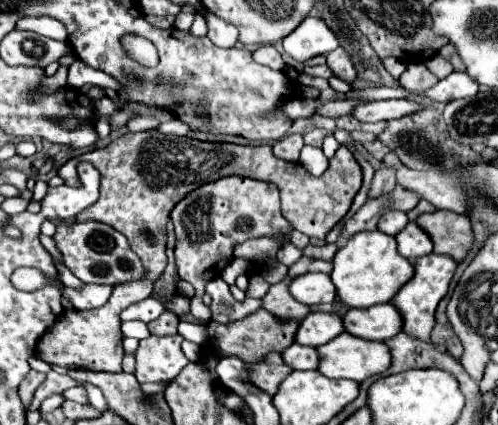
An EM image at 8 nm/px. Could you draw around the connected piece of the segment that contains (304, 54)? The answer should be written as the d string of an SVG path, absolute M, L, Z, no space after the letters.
M307 16L295 32L283 38L283 48L285 52L297 60L297 62L307 62L313 56L327 54L339 46L335 34L327 28L327 24L321 18Z

